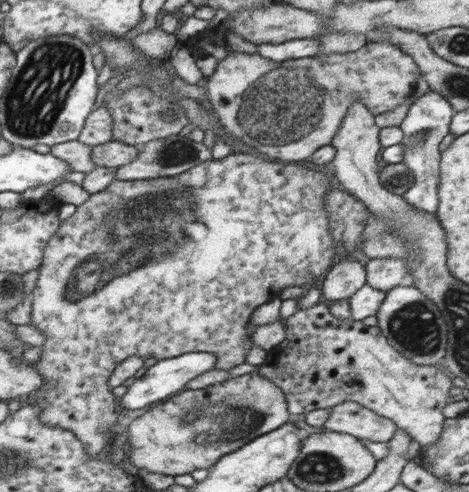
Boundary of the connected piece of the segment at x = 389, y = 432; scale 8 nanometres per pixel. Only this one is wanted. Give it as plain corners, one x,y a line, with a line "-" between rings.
354,401
333,406
323,426
328,431
350,434
361,441
372,442
388,442
398,430
393,420

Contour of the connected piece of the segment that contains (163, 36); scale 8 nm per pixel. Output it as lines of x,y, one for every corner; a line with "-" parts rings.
158,24
152,31
141,33
132,40
134,50
138,50
146,60
152,62
168,59
177,42
175,33
167,33

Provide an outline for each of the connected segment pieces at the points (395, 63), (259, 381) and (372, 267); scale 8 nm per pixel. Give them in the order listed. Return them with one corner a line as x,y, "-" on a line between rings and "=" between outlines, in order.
367,41
362,48
354,52
304,57
289,60
285,65
288,67
288,80
296,90
288,92
288,108
298,108
299,115
304,116
306,123
314,124
316,128
298,142
286,146
266,146
264,156
267,159
286,163
309,160
318,148
331,144
347,108
355,100
361,100
372,115
392,111
409,97
412,102
411,96
421,75
412,55
404,53
400,47
389,41
=
259,373
231,377
226,381
200,389
182,390
127,423
128,441
132,463
146,472
162,473
170,476
190,474
197,468
210,469
225,454
237,451
258,436
280,428
293,416
288,412
287,402
279,386
=
374,258
364,261
366,284
376,290
390,290
400,284
409,271
402,258

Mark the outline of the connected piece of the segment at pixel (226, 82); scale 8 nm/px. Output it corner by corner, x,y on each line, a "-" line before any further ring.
230,52
225,59
217,61
214,73
204,78
208,93
207,105
216,114
218,122
226,130
226,133
229,133
236,140
244,142
247,146
252,146
252,140
246,134
246,130
238,124
238,108
240,108
240,104
244,100
244,92
250,88
250,84
254,84
260,76
264,76
276,68
280,68
280,62
272,62
268,58
262,58
258,52
252,54

